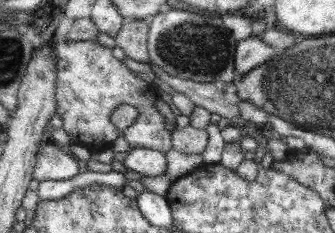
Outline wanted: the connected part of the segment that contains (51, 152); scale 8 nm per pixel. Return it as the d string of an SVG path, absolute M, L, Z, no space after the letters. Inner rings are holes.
M45 144L40 149L39 164L36 165L36 180L68 180L82 172L82 166L70 156L70 152L62 152L56 144Z

